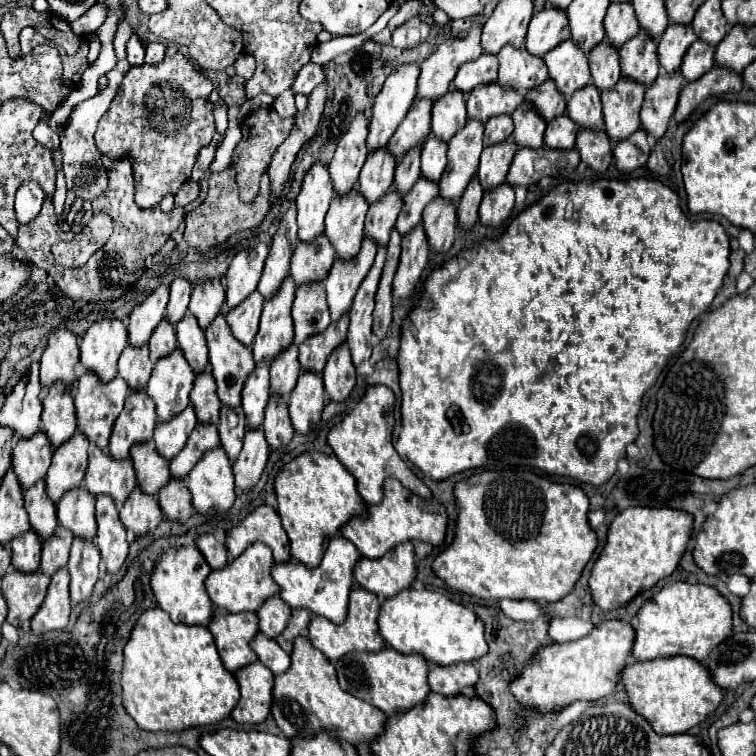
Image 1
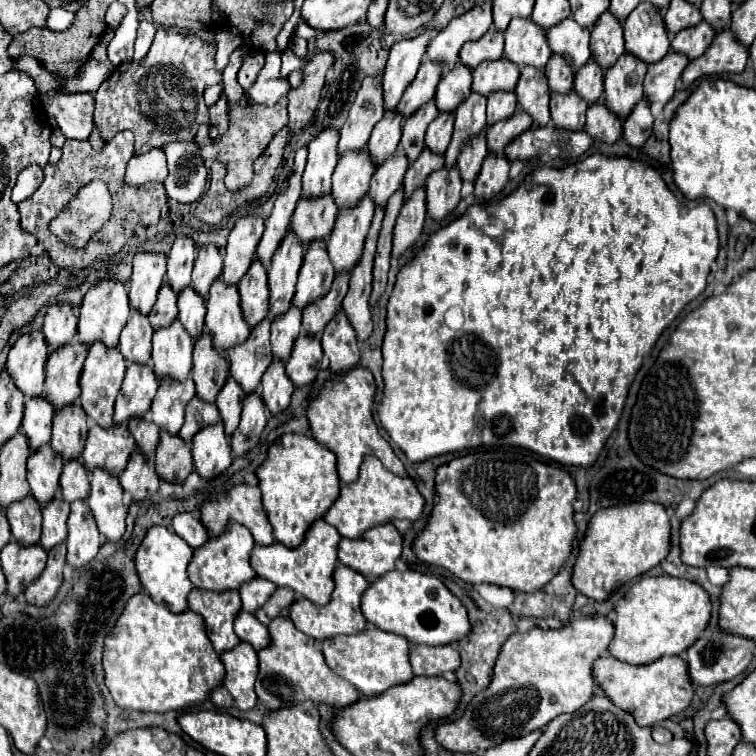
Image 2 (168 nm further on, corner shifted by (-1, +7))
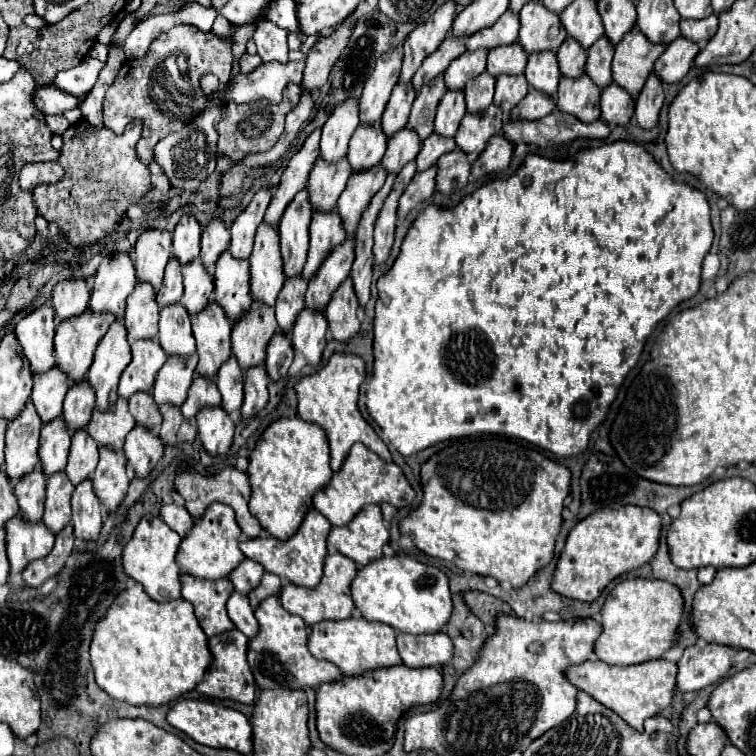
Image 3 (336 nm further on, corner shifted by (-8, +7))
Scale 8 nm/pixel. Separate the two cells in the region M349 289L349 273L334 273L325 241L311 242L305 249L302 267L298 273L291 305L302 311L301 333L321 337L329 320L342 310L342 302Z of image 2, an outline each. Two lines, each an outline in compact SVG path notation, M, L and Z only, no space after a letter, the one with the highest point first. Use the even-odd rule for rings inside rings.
M325 241L311 242L305 249L291 305L303 311L313 301L323 300L336 273Z
M337 273L323 300L313 301L302 311L301 333L308 337L321 337L329 320L342 310L342 302L349 289L349 273Z

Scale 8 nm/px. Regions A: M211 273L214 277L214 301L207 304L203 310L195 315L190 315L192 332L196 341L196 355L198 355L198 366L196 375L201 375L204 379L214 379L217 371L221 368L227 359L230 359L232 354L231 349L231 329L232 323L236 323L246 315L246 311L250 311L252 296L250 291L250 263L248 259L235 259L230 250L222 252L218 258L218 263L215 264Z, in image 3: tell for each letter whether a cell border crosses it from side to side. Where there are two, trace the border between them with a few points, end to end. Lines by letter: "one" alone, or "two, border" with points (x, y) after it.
A: two, border (213, 302), (222, 309), (231, 323)

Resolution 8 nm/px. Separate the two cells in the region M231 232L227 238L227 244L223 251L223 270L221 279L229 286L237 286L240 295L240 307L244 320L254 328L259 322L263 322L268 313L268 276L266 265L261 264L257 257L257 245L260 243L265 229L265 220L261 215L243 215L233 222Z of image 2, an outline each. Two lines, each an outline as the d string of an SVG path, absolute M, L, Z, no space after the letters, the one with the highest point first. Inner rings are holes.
M243 215L233 222L223 251L221 279L229 286L237 286L257 257L257 245L265 229L261 215Z
M258 257L252 262L252 266L237 285L240 295L240 307L244 320L254 328L259 322L263 322L268 313L268 276L266 265L261 264Z

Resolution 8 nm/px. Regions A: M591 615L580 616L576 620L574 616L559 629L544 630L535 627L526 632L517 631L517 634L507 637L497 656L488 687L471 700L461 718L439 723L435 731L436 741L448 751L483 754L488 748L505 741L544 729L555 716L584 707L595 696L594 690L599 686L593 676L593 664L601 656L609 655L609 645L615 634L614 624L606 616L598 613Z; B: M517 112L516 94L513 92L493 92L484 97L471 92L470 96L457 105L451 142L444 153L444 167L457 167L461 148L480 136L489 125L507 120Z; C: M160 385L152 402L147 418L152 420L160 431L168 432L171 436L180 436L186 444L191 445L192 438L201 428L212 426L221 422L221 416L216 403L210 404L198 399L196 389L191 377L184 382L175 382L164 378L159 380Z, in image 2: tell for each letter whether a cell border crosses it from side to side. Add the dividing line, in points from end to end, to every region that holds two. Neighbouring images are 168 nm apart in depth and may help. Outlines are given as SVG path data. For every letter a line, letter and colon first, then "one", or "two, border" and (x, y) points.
A: one
B: two, border (487, 97), (486, 123), (488, 125)
C: two, border (196, 396), (192, 397), (184, 407), (184, 420), (177, 433), (178, 435)

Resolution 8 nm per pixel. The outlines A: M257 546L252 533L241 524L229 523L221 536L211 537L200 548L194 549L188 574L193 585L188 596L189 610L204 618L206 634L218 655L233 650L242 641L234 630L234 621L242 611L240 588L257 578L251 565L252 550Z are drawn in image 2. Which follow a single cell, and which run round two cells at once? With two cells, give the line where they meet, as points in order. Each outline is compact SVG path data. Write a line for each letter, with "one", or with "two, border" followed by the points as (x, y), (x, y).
A: two, border (193, 587), (210, 591), (228, 591), (234, 588), (238, 591)

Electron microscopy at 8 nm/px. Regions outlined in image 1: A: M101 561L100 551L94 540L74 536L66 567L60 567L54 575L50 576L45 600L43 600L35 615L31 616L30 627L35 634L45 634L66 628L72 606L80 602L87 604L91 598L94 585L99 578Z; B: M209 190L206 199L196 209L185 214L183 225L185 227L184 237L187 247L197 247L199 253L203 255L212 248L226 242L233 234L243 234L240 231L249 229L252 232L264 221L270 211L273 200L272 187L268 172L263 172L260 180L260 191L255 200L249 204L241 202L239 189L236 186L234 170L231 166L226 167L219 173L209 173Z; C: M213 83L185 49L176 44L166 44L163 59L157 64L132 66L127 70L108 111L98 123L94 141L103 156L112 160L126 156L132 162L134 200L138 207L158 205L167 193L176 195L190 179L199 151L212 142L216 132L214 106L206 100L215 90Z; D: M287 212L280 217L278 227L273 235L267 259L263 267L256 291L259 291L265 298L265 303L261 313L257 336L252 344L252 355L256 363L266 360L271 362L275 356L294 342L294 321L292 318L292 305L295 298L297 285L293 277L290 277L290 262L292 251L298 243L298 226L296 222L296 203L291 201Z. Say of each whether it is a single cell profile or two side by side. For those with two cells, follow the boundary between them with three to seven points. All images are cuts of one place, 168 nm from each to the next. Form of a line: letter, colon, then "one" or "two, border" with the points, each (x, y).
A: two, border (66, 567), (69, 574), (69, 599), (72, 605)
B: one
C: one
D: two, border (289, 276), (279, 284), (273, 294), (266, 300)

